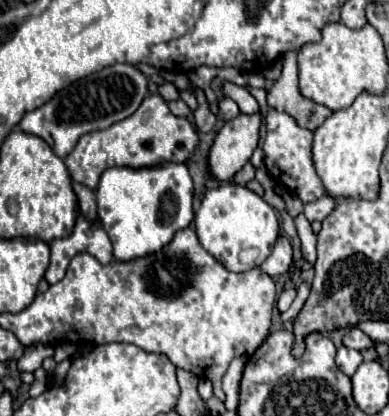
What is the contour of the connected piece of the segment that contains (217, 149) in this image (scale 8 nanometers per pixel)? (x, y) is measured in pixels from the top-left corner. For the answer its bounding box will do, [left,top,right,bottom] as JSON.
[210,113,262,181]

